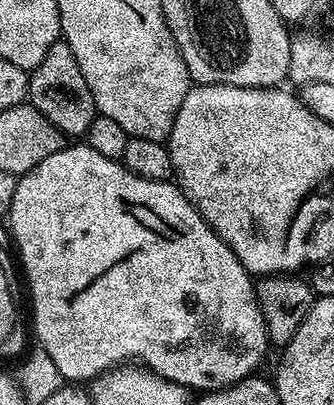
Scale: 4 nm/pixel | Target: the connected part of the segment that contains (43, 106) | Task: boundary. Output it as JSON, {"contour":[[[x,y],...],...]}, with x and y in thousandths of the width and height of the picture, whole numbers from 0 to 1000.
{"contour":[[[192,99],[168,104],[153,128],[141,128],[141,138],[129,138],[123,156],[87,183],[81,242],[135,294],[198,336],[263,333],[278,294],[293,284],[272,217],[260,217],[260,198],[249,198],[249,178],[237,178],[225,136]]]}

